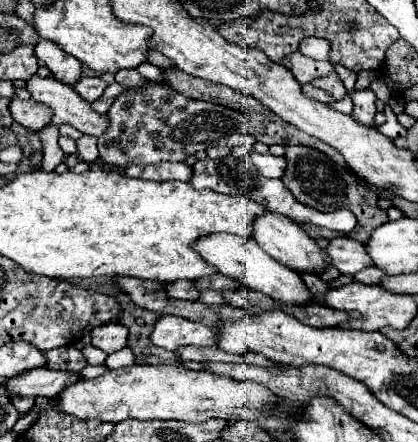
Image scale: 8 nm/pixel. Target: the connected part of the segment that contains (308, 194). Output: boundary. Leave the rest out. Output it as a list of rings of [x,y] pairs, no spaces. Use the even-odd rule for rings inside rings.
[[[288,146],[284,158],[288,162],[288,168],[282,176],[282,182],[300,204],[310,206],[318,212],[334,212],[334,210],[340,210],[342,206],[348,208],[350,212],[354,212],[354,216],[358,218],[358,228],[348,232],[350,238],[366,244],[372,230],[388,222],[388,214],[384,210],[380,210],[376,204],[378,196],[362,180],[358,180],[354,174],[350,174],[342,166],[338,166],[326,154],[306,148],[306,146]]]

